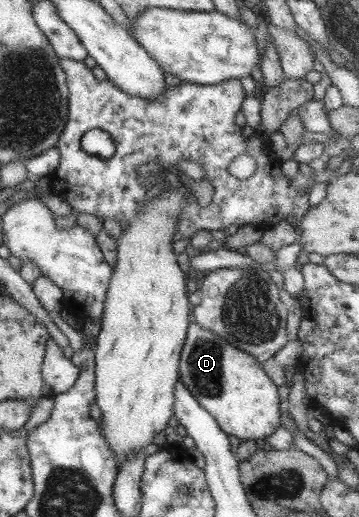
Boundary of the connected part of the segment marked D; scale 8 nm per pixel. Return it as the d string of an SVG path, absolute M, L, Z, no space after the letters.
M191 320L178 359L178 380L218 424L225 435L240 441L265 439L280 426L277 386L261 370L261 364L231 347Z

